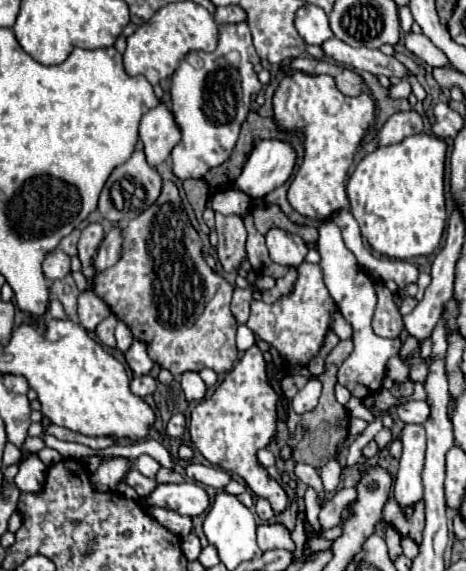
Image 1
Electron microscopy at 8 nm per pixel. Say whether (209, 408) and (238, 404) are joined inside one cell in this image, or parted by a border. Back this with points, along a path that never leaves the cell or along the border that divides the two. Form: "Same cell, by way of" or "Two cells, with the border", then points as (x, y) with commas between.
Same cell, by way of (222, 403)

